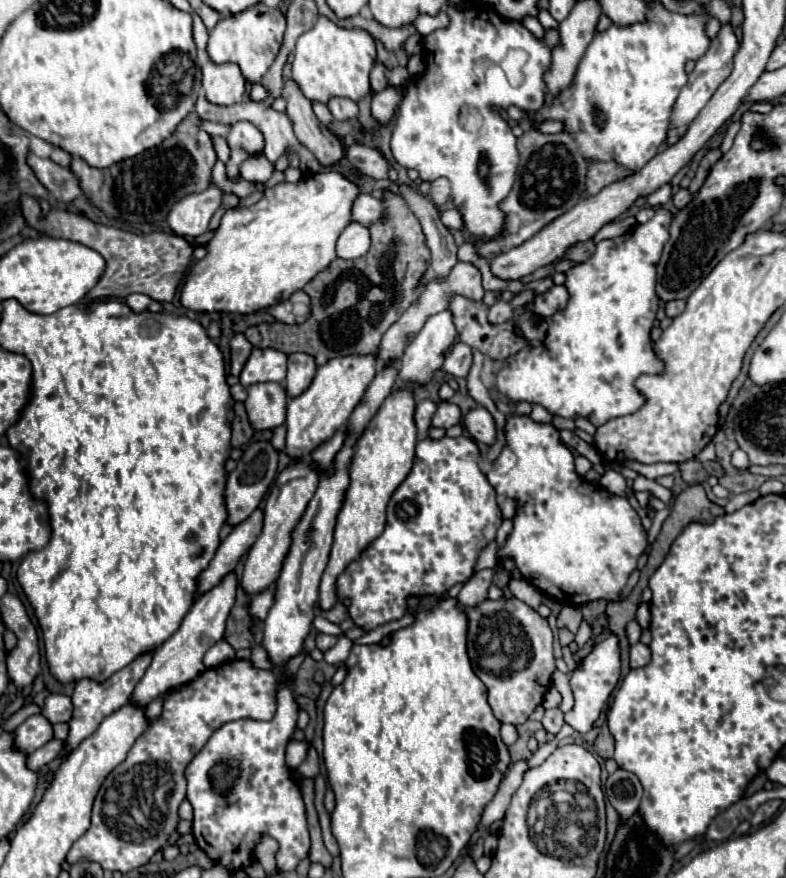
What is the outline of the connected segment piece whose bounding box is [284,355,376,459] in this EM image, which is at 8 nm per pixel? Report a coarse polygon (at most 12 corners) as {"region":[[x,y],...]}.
{"region":[[376,357],[328,361],[286,407],[288,457],[308,457],[350,419]]}

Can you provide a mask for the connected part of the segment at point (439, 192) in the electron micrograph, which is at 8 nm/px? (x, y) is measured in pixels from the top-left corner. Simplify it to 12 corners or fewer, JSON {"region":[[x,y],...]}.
{"region":[[436,179],[428,197],[444,205],[450,197],[450,183]]}

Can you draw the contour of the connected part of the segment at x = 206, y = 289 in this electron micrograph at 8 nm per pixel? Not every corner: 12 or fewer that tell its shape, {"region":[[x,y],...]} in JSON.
{"region":[[336,171],[226,213],[180,293],[250,315],[336,259],[358,187]]}

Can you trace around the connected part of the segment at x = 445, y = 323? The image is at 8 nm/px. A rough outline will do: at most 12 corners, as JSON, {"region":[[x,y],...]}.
{"region":[[450,309],[432,315],[404,351],[402,385],[426,383],[458,331]]}

